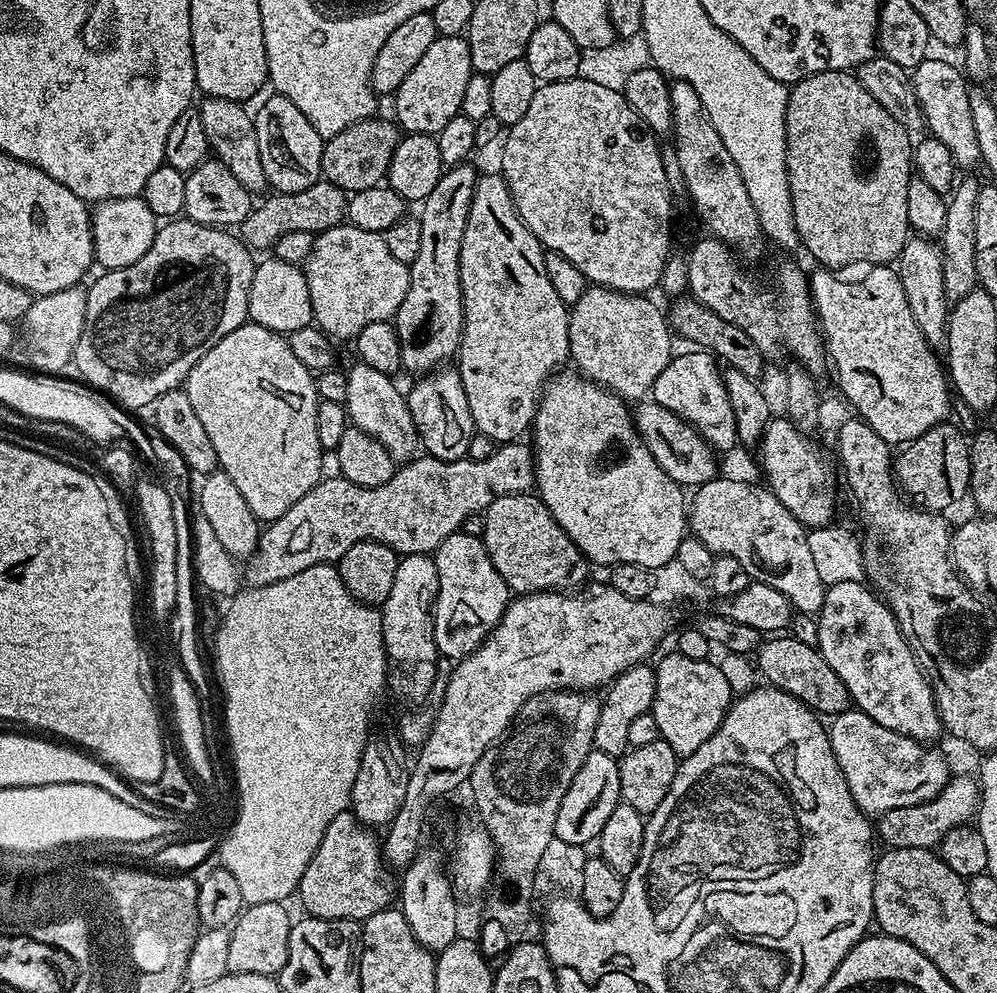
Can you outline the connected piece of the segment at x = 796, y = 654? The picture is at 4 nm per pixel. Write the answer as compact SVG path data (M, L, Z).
M789 634L772 636L765 639L758 647L754 662L759 675L771 687L776 687L798 698L808 708L826 718L833 718L849 709L851 696L838 674L822 658L815 646L802 644Z

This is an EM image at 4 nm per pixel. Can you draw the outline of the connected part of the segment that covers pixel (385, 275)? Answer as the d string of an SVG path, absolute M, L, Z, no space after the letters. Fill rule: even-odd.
M347 222L334 226L330 230L319 233L312 241L312 253L302 265L306 286L310 286L310 302L315 327L325 336L351 341L370 322L391 321L396 311L402 306L402 298L406 298L406 290L410 286L409 265L398 262L390 249L386 247L383 235L370 230L358 230L358 226Z

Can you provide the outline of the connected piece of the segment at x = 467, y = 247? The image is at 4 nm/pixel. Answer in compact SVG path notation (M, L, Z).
M481 175L477 179L474 198L470 202L470 218L466 218L466 234L462 234L460 289L464 303L464 329L460 339L458 367L477 433L499 446L519 441L523 437L520 435L523 432L525 435L531 429L544 385L569 363L570 308L562 302L562 298L558 298L546 274L544 245L521 222L503 175L495 175Z

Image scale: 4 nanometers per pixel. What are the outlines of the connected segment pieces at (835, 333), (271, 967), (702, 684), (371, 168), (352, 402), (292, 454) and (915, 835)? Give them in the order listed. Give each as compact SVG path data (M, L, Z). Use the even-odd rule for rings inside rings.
M872 266L867 269L861 280L843 280L840 274L832 270L816 270L810 276L810 291L812 294L812 306L816 309L816 318L820 322L820 335L824 338L824 350L827 359L830 361L830 368L836 371L836 384L840 387L840 392L856 407L855 415L859 419L866 421L873 430L878 433L878 438L882 438L889 446L903 446L912 440L917 440L926 430L934 426L945 423L948 416L948 392L950 396L950 381L945 365L938 357L937 349L928 344L923 337L922 330L918 328L918 323L914 322L914 315L910 312L907 302L906 291L902 288L897 269L892 266Z
M258 902L247 905L237 916L235 924L230 928L230 946L226 961L229 973L279 977L282 966L286 966L286 954L290 954L290 930L294 923L293 917L288 917L288 912L284 907L285 905L281 902Z
M669 651L669 656L664 656L660 661L655 661L656 685L654 686L654 698L650 709L654 722L658 722L660 739L665 740L674 750L678 758L694 754L702 742L710 738L710 734L717 732L722 726L722 718L727 714L728 707L732 705L734 693L730 682L726 682L726 674L722 674L719 663L711 659L699 660L698 658L686 658L680 652Z
M368 117L352 123L341 134L329 137L324 144L321 157L321 175L346 194L379 187L386 179L397 142L399 127L393 121Z
M359 362L353 364L353 368L346 372L346 411L351 427L360 428L370 434L370 438L378 438L392 460L407 462L413 459L418 452L418 437L405 393L396 389L397 381L393 377L374 370L374 366Z
M251 322L238 326L238 330L226 334L226 338L219 340L192 367L186 391L210 438L210 446L214 446L217 465L233 479L260 522L282 518L302 494L322 479L320 467L324 464L326 452L318 442L316 381L313 373L298 362L294 350L290 350L281 333Z
M956 776L949 779L948 784L933 800L917 804L915 808L899 808L890 810L879 817L880 836L888 848L930 848L935 849L950 830L965 827L968 820L977 815L980 806L980 785L977 777Z

